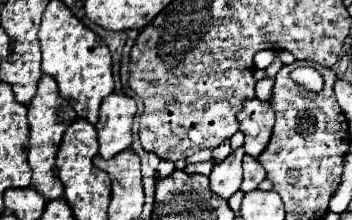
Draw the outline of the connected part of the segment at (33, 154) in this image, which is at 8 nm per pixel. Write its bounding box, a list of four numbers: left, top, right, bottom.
[27,74,77,200]

